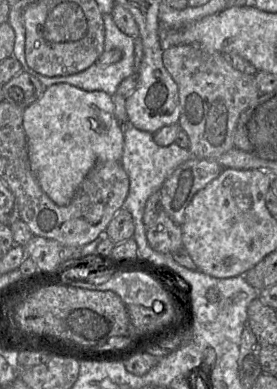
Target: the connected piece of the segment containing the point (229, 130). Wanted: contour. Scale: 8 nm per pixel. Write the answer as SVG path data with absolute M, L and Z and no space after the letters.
M191 44L165 49L163 63L178 86L178 123L189 137L188 150L198 159L216 159L233 149L234 134L241 114L261 94L255 75L236 70L221 53L208 52Z

